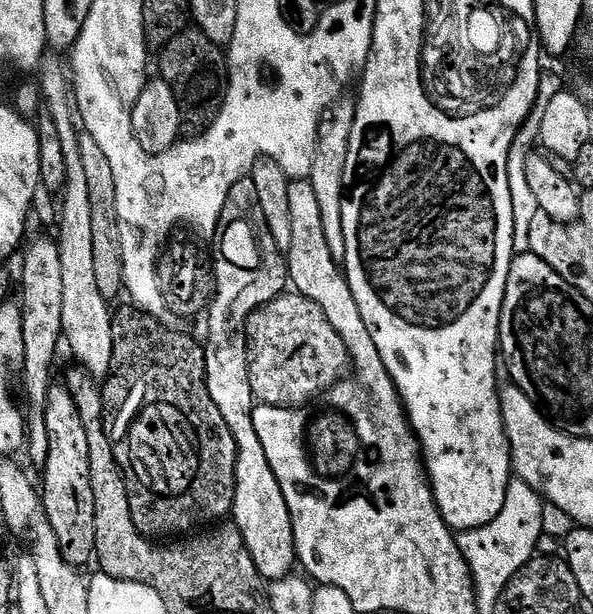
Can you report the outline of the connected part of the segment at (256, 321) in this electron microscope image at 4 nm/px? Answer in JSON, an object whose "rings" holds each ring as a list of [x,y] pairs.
{"rings":[[[293,290],[276,297],[263,308],[257,308],[246,323],[246,337],[250,340],[248,350],[248,374],[252,382],[252,394],[258,404],[271,404],[277,408],[300,408],[309,405],[313,396],[333,389],[338,379],[351,367],[350,352],[344,346],[340,334],[332,330],[332,322],[324,318],[324,310],[308,298]]]}

